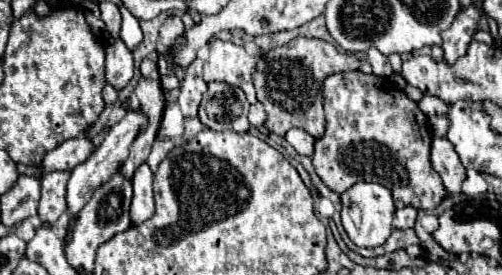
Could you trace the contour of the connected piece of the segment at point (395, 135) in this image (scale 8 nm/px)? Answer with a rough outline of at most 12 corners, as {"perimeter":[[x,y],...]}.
{"perimeter":[[361,71],[323,83],[313,167],[335,193],[357,181],[395,207],[445,197],[427,117]]}

